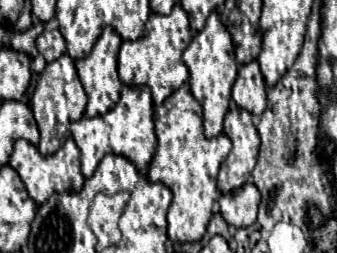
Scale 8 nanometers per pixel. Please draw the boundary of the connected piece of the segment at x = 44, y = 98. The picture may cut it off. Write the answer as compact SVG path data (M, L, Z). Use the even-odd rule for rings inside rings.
M62 55L60 59L48 63L32 95L32 111L40 129L38 149L42 155L50 155L56 149L60 149L60 145L64 145L64 141L70 137L70 123L82 119L84 109L86 109L86 93L78 79L74 59L70 55Z

